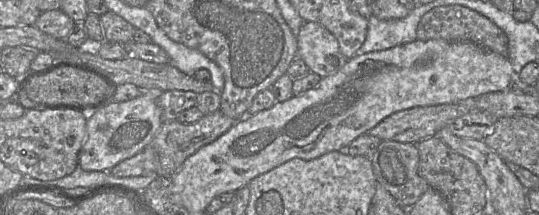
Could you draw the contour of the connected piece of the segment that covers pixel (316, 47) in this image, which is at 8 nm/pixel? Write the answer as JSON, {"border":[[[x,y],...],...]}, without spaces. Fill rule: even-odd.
{"border":[[[305,21],[296,37],[297,56],[322,78],[335,74],[349,60],[341,53],[336,37],[318,23]]]}

